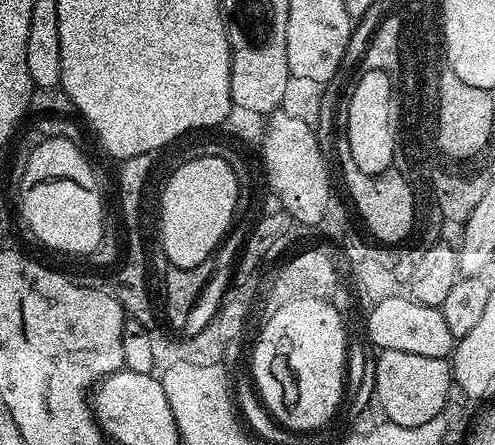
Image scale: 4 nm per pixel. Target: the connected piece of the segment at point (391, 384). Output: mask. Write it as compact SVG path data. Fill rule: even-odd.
M384 350L377 356L379 358L372 362L372 394L380 404L385 421L404 428L416 428L443 413L441 410L450 398L450 386L452 390L452 366L447 359L395 350Z

